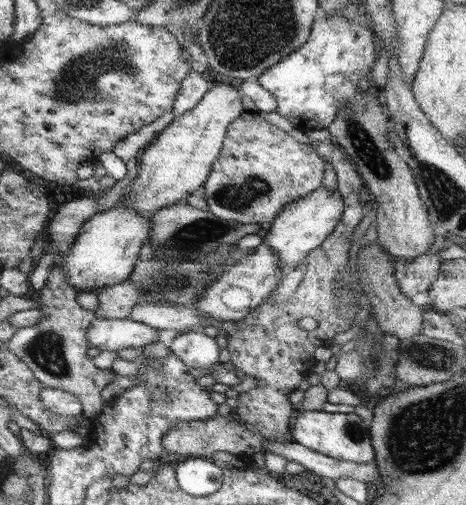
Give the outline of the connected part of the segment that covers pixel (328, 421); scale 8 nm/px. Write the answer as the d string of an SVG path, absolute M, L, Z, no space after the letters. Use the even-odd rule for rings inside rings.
M298 410L293 420L294 442L308 449L330 457L356 463L371 464L376 460L376 451L370 433L370 426L355 413L329 413L323 411Z

